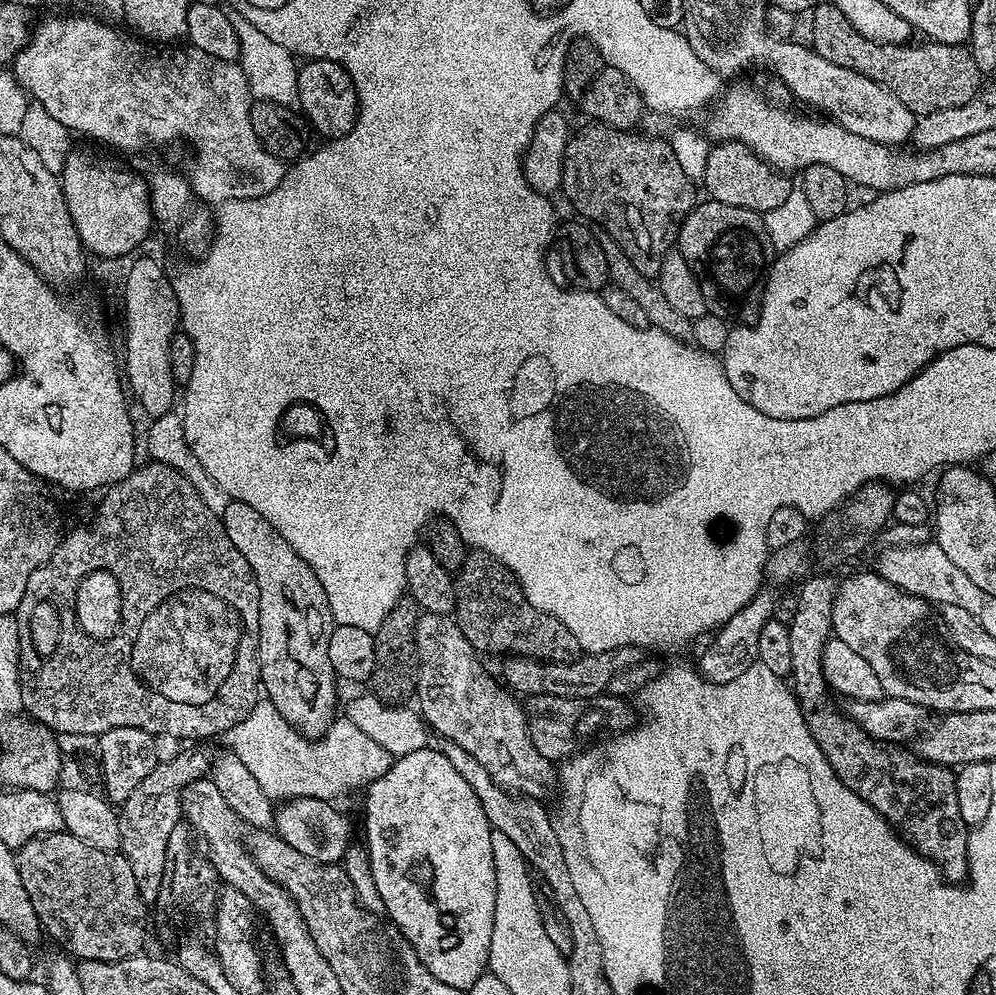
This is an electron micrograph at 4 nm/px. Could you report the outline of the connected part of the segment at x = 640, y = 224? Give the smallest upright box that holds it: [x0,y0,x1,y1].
[562,124,697,277]

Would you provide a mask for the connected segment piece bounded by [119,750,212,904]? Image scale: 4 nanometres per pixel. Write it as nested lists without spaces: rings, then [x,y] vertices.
[[[200,750],[184,752],[176,758],[157,763],[121,803],[119,814],[120,851],[130,862],[140,896],[146,904],[155,903],[165,873],[166,847],[171,831],[181,823],[180,796],[188,784],[203,779],[211,769],[212,758]]]

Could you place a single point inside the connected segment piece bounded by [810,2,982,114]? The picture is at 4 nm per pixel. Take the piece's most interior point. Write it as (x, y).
(927, 77)

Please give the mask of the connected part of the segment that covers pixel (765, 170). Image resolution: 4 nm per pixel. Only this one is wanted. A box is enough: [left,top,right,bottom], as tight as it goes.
[702,141,794,214]

